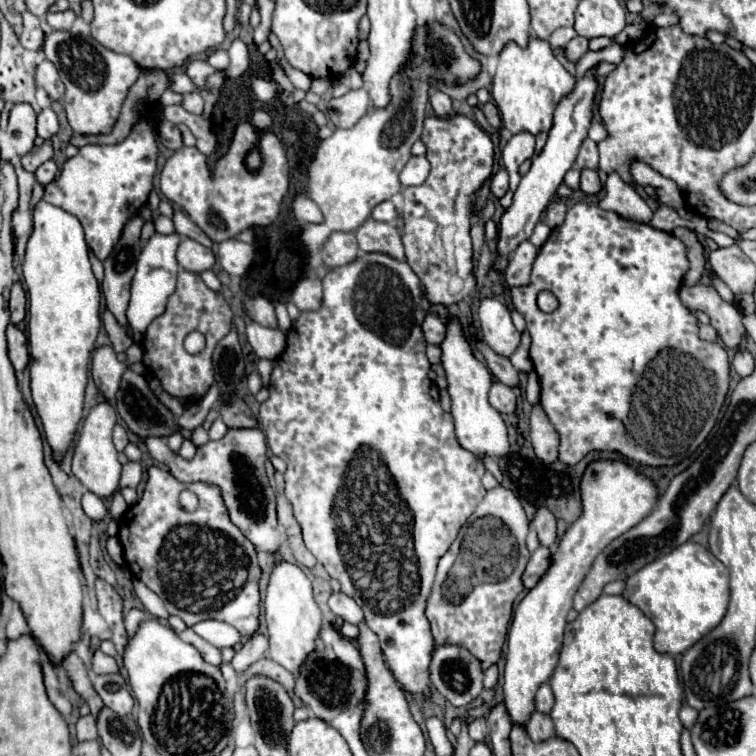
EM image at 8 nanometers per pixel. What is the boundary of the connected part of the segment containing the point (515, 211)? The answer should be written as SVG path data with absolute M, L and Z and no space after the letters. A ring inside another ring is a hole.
M592 66L582 78L576 80L572 92L566 94L558 102L558 106L554 110L554 120L552 120L552 128L548 132L546 146L542 148L542 152L538 156L532 158L532 166L530 166L528 174L522 176L516 192L514 192L514 200L512 200L510 208L506 208L506 212L500 218L498 246L496 246L498 258L494 260L494 270L500 272L502 270L500 260L508 260L510 254L520 246L520 242L524 242L532 236L532 230L534 230L536 222L540 220L542 210L548 206L550 198L556 194L558 186L562 184L564 174L572 168L572 164L578 156L580 144L588 136L596 92L598 92L598 78L596 78L596 66Z

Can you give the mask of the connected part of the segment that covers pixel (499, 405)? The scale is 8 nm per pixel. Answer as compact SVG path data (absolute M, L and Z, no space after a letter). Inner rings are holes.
M494 382L490 388L490 404L500 414L512 414L516 410L516 394L502 382Z

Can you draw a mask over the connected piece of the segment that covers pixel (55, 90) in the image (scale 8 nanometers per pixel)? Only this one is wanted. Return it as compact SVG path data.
M44 60L36 68L36 82L48 92L52 100L58 100L64 94L64 84L56 72L56 66L50 60Z

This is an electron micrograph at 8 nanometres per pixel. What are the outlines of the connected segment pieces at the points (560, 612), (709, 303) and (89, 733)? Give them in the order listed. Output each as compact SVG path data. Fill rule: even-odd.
M592 460L582 474L580 494L582 516L564 532L556 550L550 554L548 570L514 610L504 670L504 704L514 724L526 724L534 712L538 686L548 682L558 664L566 616L572 608L572 598L580 580L584 580L588 568L592 568L592 560L616 540L616 536L622 536L652 512L660 490L652 478L640 474L624 460Z
M696 284L696 286L682 286L680 298L688 310L706 312L716 328L718 336L722 338L726 348L738 348L742 336L746 334L742 326L742 314L734 304L726 304L716 288Z
M82 716L78 722L76 722L76 730L78 730L78 740L84 742L84 740L94 740L98 738L98 730L96 730L96 722L92 716Z

